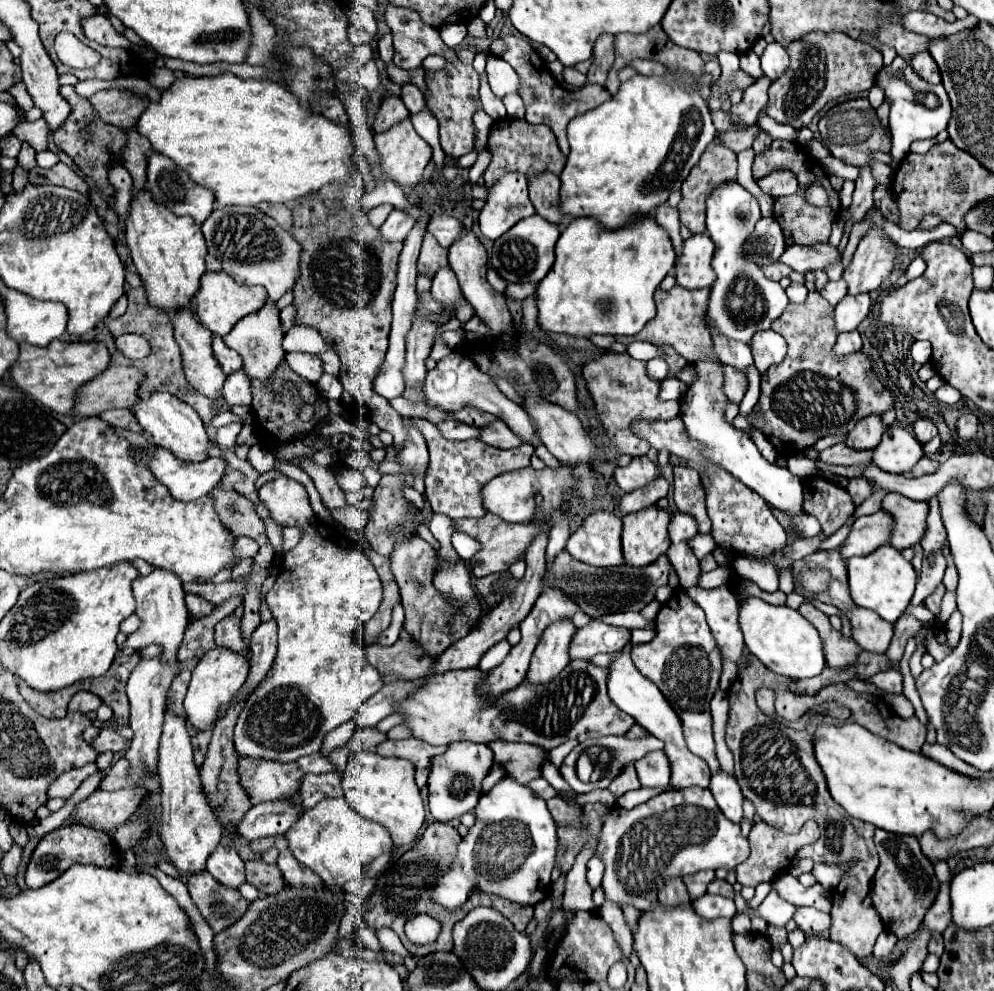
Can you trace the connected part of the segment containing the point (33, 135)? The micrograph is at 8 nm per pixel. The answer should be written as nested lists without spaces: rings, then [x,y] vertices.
[[[38,119],[34,123],[24,121],[14,129],[14,133],[22,135],[34,147],[34,151],[44,151],[48,147],[48,125],[44,119]]]

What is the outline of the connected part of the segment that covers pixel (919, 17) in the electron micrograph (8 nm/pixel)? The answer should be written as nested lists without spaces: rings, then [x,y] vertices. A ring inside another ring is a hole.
[[[910,11],[910,13],[904,13],[898,17],[898,23],[914,33],[920,33],[920,35],[926,35],[926,37],[940,37],[940,35],[954,35],[962,29],[968,29],[968,27],[974,27],[978,21],[968,15],[966,19],[960,19],[960,21],[954,21],[954,23],[948,23],[932,13],[926,13],[926,11]]]

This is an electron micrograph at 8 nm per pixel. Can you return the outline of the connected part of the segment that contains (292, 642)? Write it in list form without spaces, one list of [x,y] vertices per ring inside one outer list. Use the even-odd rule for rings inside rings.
[[[290,477],[272,479],[260,487],[260,499],[272,511],[272,519],[286,527],[298,525],[304,529],[304,535],[294,549],[284,553],[282,571],[266,595],[266,603],[278,625],[278,653],[266,679],[258,685],[254,697],[248,699],[238,717],[234,729],[234,747],[238,755],[244,757],[262,757],[288,763],[304,755],[318,753],[324,737],[348,721],[360,709],[360,705],[384,685],[378,671],[368,665],[362,649],[354,643],[355,632],[362,629],[378,611],[382,601],[382,583],[370,559],[364,555],[362,547],[352,541],[352,537],[338,529],[326,527],[316,519],[302,483]]]

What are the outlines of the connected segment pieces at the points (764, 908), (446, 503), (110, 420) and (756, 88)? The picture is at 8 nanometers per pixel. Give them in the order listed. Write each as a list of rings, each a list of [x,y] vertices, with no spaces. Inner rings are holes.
[[[770,891],[768,897],[756,907],[756,909],[746,909],[744,915],[748,917],[760,917],[772,927],[786,927],[786,923],[792,919],[796,907],[782,897],[778,897],[776,891]]]
[[[416,419],[414,426],[426,439],[428,451],[430,451],[430,469],[426,475],[426,497],[432,505],[434,513],[444,513],[450,519],[462,519],[462,517],[480,517],[484,515],[480,491],[484,483],[494,479],[496,475],[502,475],[506,471],[514,471],[520,467],[530,465],[530,457],[534,453],[532,445],[520,445],[514,449],[496,449],[486,445],[480,439],[468,439],[468,441],[450,441],[444,439],[438,431],[438,427],[426,419]]]
[[[110,409],[110,411],[104,411],[100,417],[112,427],[122,427],[122,429],[142,433],[140,423],[136,423],[136,417],[132,417],[132,409]]]
[[[760,77],[754,85],[750,85],[744,91],[742,101],[738,105],[730,107],[730,127],[732,129],[756,123],[758,113],[768,103],[768,87],[770,87],[770,79]]]

